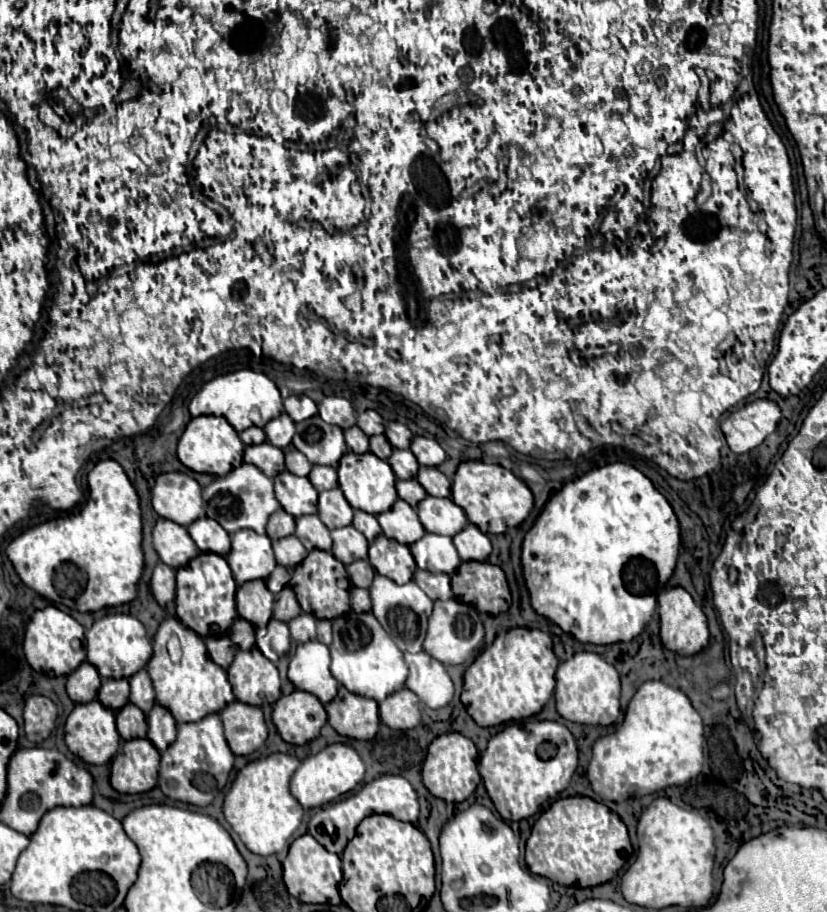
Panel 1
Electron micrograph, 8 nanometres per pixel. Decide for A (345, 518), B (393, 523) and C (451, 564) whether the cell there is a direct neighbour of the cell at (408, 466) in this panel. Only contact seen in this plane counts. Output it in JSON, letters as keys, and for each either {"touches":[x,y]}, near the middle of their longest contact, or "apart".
{"A":"apart","B":"apart","C":"apart"}

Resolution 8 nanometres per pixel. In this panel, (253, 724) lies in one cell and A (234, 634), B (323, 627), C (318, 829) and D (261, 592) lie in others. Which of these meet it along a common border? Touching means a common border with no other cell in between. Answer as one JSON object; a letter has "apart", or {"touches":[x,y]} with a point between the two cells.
{"A":"apart","B":"apart","C":"apart","D":"apart"}

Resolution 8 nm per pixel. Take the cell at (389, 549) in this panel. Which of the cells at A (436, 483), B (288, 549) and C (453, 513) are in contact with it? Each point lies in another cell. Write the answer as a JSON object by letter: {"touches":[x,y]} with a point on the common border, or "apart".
{"A":"apart","B":"apart","C":"apart"}

